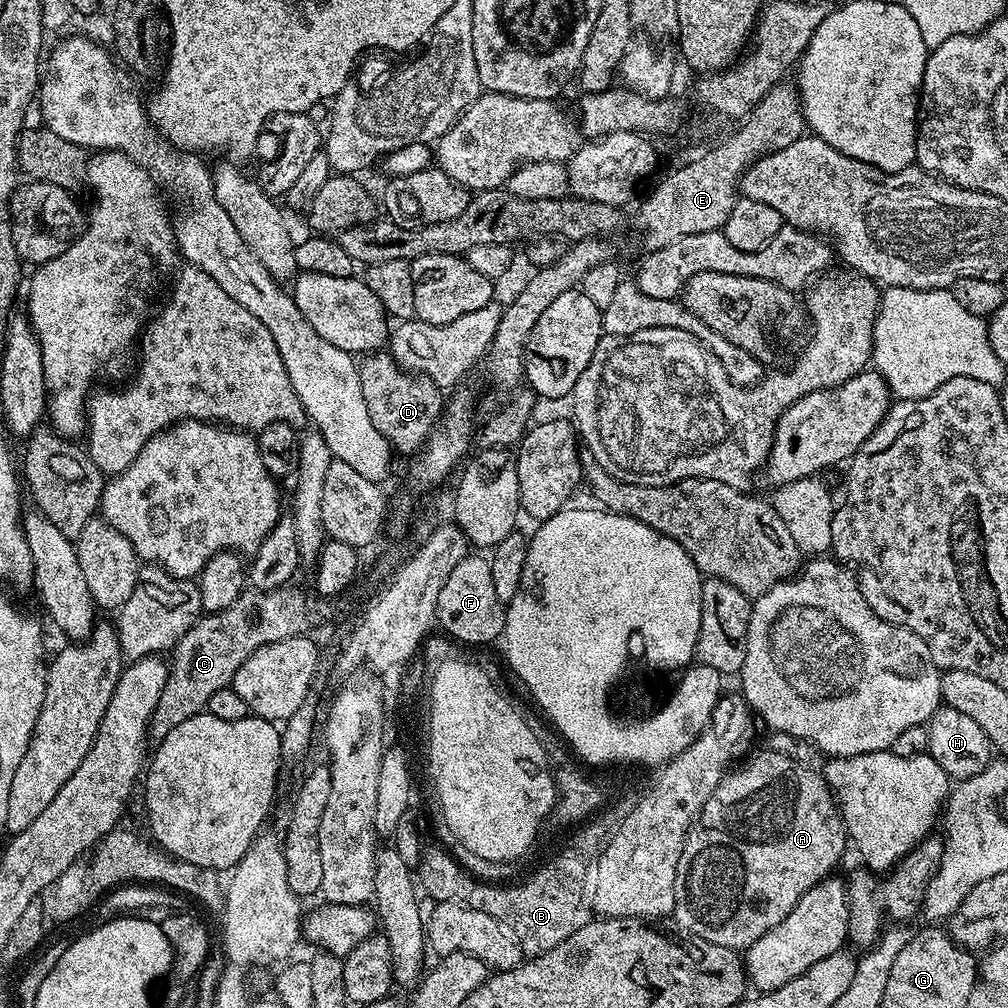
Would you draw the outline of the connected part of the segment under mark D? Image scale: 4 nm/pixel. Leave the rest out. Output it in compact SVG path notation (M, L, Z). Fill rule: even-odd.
M377 350L359 361L360 389L370 410L370 422L378 426L397 453L415 454L424 447L428 435L440 421L446 403L441 389L428 376L413 374L400 367L400 363L387 351Z

